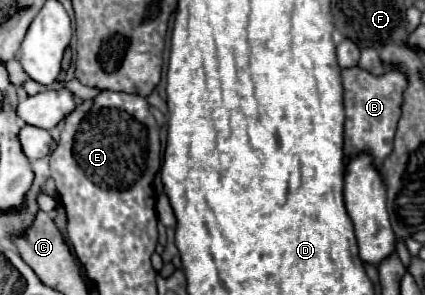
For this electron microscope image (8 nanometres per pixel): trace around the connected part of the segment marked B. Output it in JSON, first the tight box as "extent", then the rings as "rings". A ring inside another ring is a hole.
{"extent":[342,67,408,167],"rings":[[[352,67],[342,69],[342,81],[344,81],[344,109],[346,109],[346,123],[344,123],[346,161],[360,151],[370,151],[374,155],[376,167],[382,167],[382,161],[392,153],[392,139],[400,119],[402,93],[408,85],[408,79],[398,71],[386,71],[382,77],[374,77],[360,67]]]}

